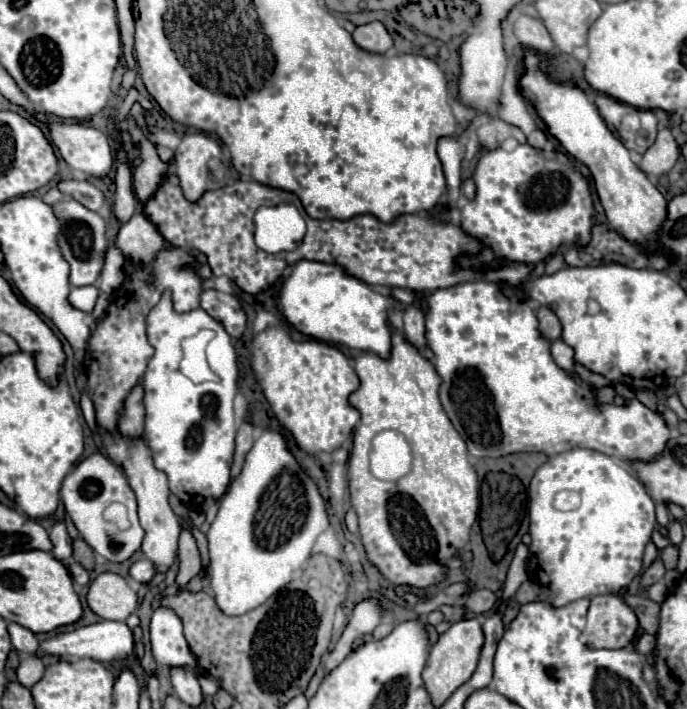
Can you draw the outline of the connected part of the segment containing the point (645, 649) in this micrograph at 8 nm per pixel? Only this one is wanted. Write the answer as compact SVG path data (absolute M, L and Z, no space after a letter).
M639 635L639 639L637 639L637 651L641 655L651 653L653 647L655 647L655 637L653 635Z

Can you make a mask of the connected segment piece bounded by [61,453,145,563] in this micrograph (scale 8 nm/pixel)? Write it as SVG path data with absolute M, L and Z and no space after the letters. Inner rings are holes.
M93 453L87 459L83 459L79 465L75 465L75 469L63 481L61 501L63 501L63 507L65 507L67 515L75 523L79 535L85 539L85 543L95 553L105 557L107 561L123 563L123 561L131 559L135 551L139 551L141 541L145 537L145 531L141 529L139 519L137 519L135 493L129 489L129 483L125 481L123 473L103 453ZM115 501L127 505L129 521L131 521L129 529L119 529L115 523L111 523L103 517L103 511Z

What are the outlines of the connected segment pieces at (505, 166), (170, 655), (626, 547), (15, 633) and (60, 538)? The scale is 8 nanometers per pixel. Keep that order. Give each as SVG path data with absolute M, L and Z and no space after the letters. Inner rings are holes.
M517 145L513 151L493 149L483 153L475 169L477 195L461 209L461 227L485 243L485 253L461 257L459 265L483 265L497 257L539 263L559 245L585 245L593 227L593 201L589 185L575 171L569 155L561 151L543 153L539 149Z
M169 607L155 609L151 617L151 647L155 661L165 667L185 667L195 663L195 657L183 637L183 623Z
M571 449L545 461L533 475L528 490L529 535L529 579L549 587L555 597L553 605L567 605L577 597L595 597L605 593L619 593L625 589L641 571L645 545L651 541L655 527L655 503L625 467L609 455L591 449ZM561 489L573 489L581 495L581 505L575 511L561 513L551 507L553 495Z
M9 623L9 635L11 635L13 647L15 647L19 653L37 655L37 651L39 651L39 641L37 641L37 637L35 637L29 629L25 629L25 627L17 625L17 623Z
M55 521L55 525L49 531L49 537L53 541L53 555L61 559L71 559L71 537L67 533L65 521Z

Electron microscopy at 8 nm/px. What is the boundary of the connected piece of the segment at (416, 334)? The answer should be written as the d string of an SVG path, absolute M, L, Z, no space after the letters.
M417 303L409 305L405 309L405 315L403 315L403 333L407 337L407 341L411 345L415 345L417 349L425 349L427 347L427 341L425 341L425 319L423 319L423 313L419 311Z

